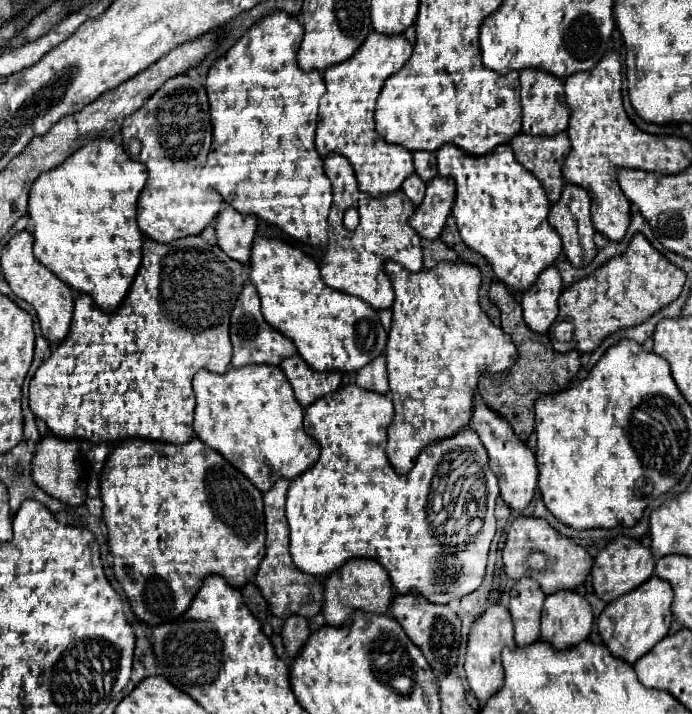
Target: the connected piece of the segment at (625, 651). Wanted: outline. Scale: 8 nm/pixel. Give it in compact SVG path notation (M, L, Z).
M655 575L647 579L643 585L639 585L635 591L629 591L611 601L597 619L597 629L607 649L633 665L669 631L669 625L673 621L671 601L673 601L671 585Z

